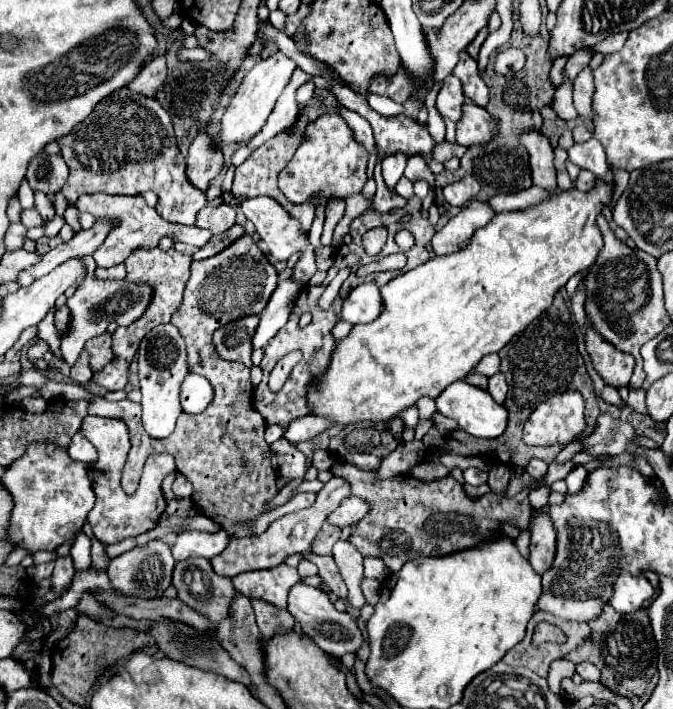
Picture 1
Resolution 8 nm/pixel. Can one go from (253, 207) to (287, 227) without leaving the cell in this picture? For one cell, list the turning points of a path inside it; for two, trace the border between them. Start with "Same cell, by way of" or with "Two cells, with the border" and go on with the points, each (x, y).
Same cell, by way of (269, 212), (281, 234), (288, 231)

